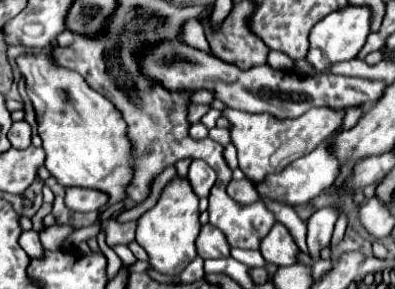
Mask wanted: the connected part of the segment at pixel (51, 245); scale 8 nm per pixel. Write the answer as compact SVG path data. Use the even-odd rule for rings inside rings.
M54 224L54 226L50 226L50 228L44 228L42 234L40 234L42 246L44 246L46 250L58 252L58 250L62 250L62 242L64 242L64 238L66 238L70 232L74 232L74 228L58 226L58 224Z

